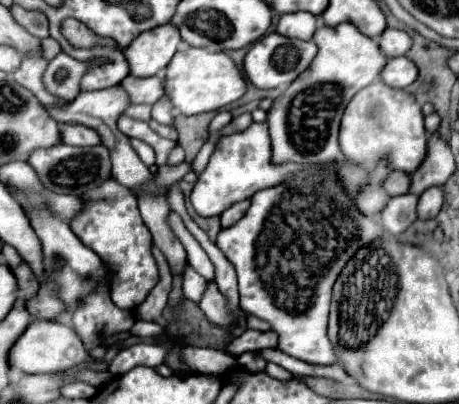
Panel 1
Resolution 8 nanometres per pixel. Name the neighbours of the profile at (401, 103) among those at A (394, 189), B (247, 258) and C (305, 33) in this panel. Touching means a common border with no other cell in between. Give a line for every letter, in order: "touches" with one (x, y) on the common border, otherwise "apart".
A: touches (401, 171)
B: touches (343, 114)
C: apart

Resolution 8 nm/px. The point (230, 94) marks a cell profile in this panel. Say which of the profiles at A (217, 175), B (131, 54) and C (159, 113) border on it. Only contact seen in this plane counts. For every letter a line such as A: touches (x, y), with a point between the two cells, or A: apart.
A: apart
B: touches (169, 60)
C: touches (169, 102)

